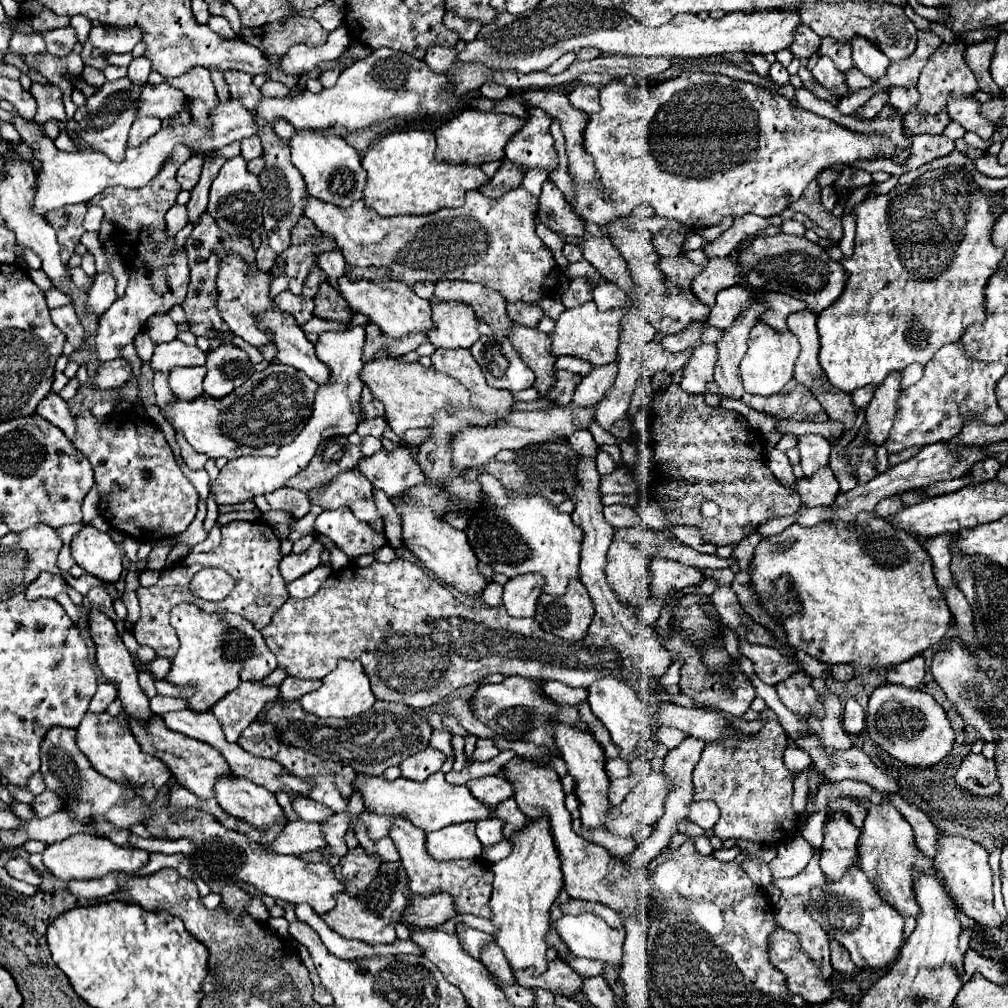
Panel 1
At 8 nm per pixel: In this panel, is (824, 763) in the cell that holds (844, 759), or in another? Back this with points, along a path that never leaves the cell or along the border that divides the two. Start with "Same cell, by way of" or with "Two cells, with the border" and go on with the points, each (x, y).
Same cell, by way of (834, 759)

